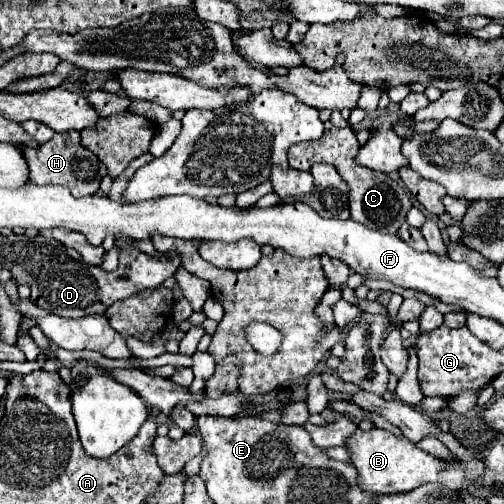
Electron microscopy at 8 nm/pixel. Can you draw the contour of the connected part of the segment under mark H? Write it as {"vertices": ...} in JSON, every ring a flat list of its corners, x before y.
{"vertices":[[64,132,54,134,52,140,46,144,40,144,38,148,20,146,28,168,30,168,30,182,34,184,62,184,70,188,72,196,92,196,98,192,100,186,100,160,96,154,80,146,80,134,78,132]]}

